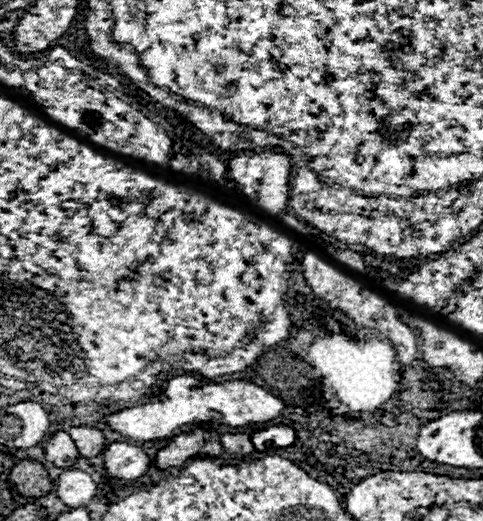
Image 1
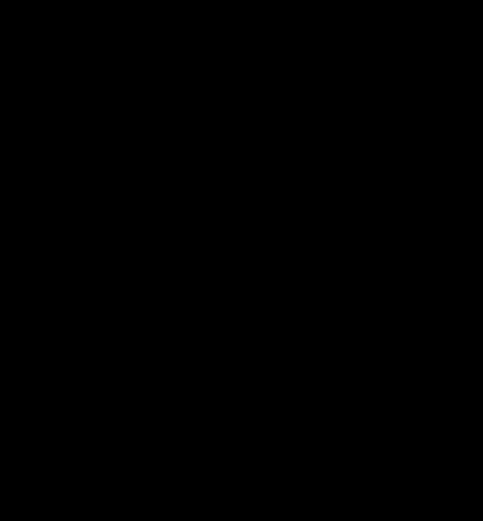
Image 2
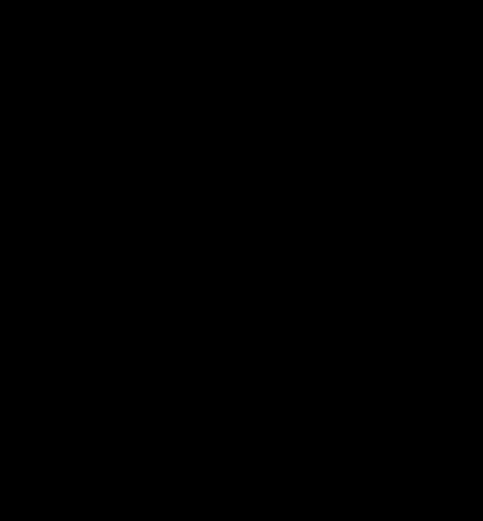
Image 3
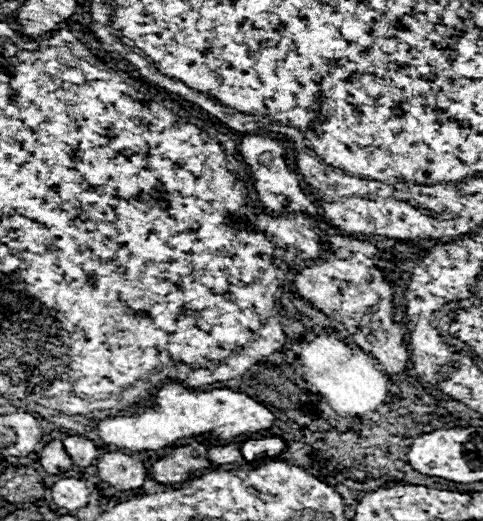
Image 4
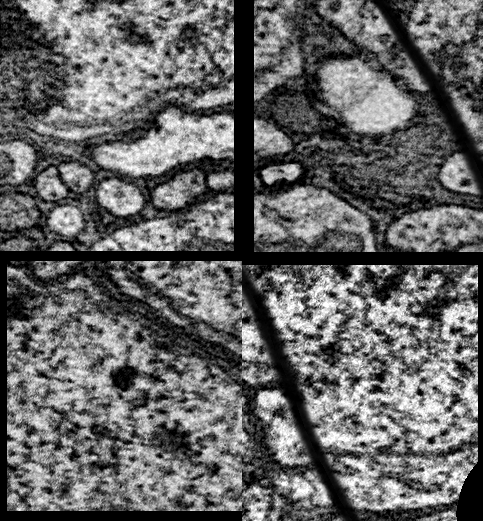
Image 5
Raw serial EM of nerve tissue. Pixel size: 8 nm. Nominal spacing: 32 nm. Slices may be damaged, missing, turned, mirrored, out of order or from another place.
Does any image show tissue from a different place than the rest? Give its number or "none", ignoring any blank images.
none

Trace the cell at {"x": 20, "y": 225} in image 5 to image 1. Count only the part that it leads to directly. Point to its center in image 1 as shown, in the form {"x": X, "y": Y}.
{"x": 31, "y": 479}

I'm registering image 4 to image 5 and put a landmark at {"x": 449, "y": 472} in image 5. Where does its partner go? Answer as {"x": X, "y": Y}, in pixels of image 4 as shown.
{"x": 466, "y": 201}

